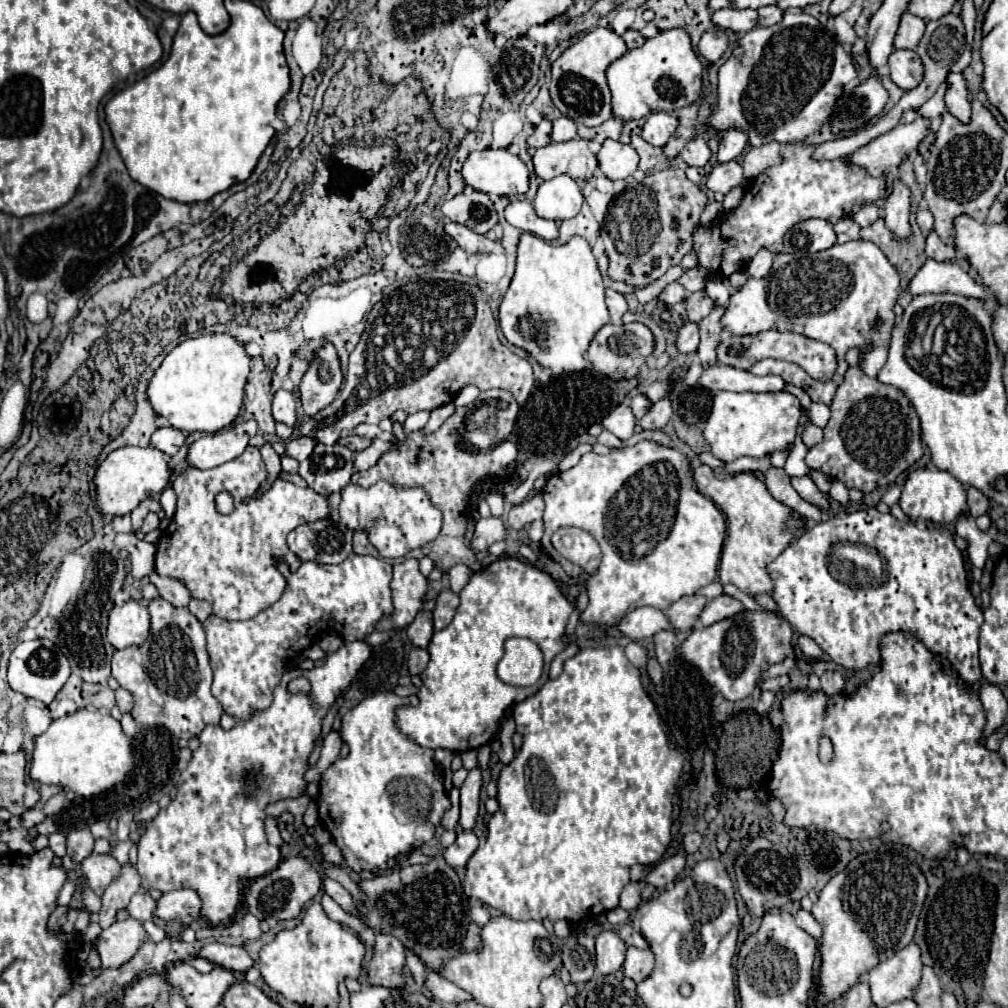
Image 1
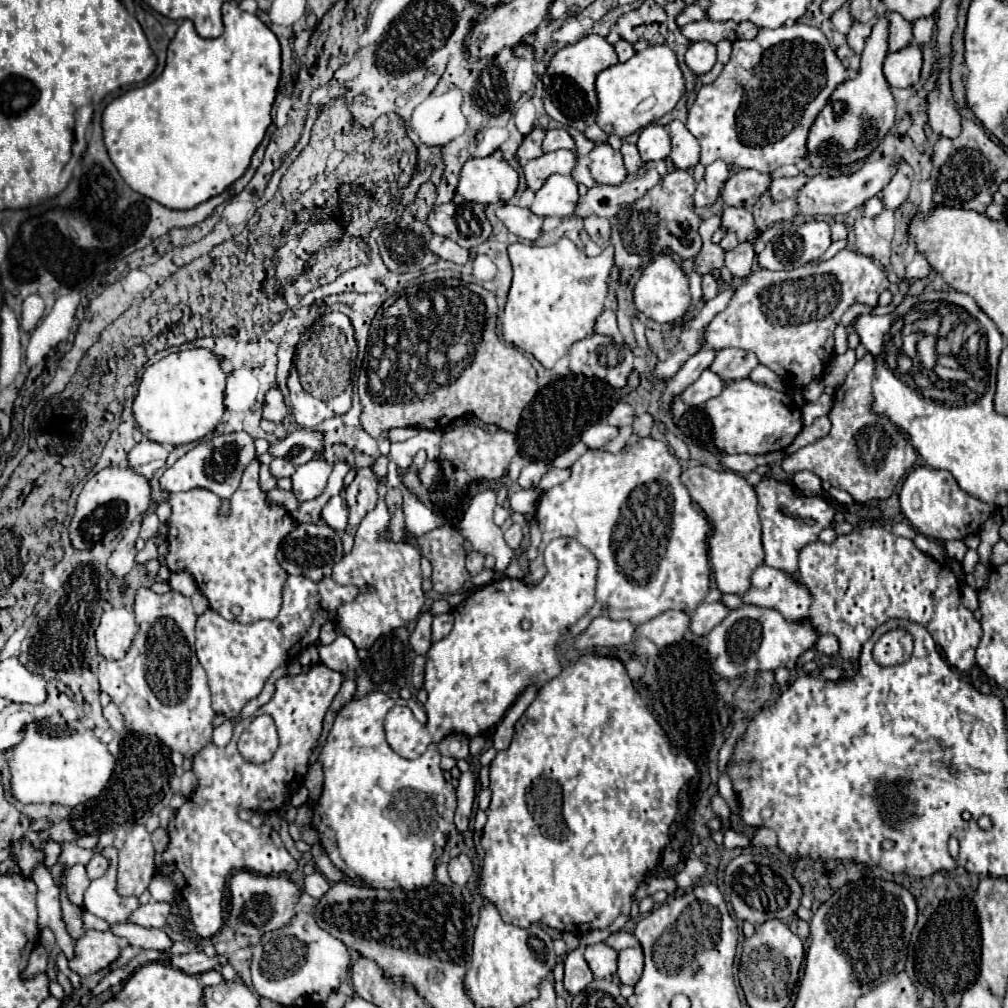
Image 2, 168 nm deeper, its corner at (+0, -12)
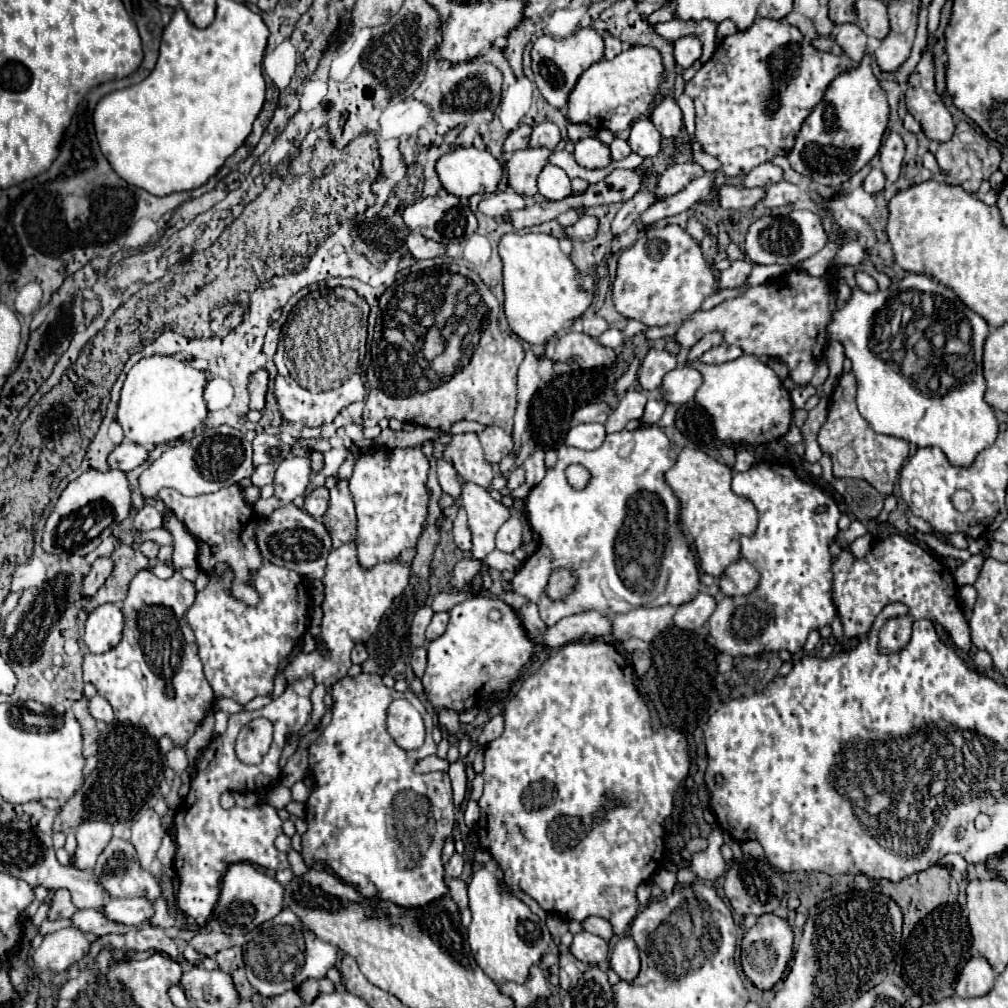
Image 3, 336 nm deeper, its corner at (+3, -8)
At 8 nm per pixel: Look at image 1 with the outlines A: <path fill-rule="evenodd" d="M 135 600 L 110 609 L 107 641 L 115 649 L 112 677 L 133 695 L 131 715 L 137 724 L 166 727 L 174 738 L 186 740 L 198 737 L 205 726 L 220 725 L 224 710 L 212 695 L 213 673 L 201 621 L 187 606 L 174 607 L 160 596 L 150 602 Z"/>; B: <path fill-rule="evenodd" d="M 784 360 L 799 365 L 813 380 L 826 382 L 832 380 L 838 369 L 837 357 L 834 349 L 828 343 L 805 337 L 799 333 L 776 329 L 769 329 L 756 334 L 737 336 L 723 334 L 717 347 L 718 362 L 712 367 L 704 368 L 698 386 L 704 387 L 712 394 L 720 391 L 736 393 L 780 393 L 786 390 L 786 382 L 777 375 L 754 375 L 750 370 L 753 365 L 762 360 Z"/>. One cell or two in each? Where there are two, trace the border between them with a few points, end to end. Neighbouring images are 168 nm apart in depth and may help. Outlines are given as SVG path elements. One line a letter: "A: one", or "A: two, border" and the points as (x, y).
A: two, border (147, 602), (150, 616), (147, 638), (138, 646), (131, 645), (115, 650)
B: two, border (717, 362), (733, 367), (749, 370)

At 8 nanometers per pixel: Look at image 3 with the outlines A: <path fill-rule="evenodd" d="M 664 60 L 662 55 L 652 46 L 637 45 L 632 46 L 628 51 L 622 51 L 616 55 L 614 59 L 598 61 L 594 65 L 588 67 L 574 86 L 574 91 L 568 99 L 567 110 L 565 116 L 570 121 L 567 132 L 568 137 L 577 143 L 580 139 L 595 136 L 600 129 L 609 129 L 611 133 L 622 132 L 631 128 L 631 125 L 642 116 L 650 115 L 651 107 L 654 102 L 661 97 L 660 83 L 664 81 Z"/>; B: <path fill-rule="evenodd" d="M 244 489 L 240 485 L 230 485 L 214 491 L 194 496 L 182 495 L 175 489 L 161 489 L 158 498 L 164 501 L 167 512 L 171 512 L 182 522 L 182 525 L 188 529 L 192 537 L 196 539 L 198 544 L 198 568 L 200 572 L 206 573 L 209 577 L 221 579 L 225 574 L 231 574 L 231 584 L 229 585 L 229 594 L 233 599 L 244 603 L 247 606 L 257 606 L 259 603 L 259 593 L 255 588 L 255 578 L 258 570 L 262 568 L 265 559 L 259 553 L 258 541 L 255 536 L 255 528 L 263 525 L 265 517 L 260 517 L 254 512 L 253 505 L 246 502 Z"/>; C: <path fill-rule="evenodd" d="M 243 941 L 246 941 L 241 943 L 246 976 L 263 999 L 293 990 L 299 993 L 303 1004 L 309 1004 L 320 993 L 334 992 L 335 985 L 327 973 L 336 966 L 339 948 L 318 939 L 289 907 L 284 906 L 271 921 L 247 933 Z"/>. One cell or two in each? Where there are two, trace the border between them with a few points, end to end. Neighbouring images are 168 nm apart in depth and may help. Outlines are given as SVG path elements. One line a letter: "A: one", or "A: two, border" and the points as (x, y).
A: two, border (571, 122), (586, 123), (596, 132)
B: one
C: two, border (326, 978), (308, 978), (297, 990)

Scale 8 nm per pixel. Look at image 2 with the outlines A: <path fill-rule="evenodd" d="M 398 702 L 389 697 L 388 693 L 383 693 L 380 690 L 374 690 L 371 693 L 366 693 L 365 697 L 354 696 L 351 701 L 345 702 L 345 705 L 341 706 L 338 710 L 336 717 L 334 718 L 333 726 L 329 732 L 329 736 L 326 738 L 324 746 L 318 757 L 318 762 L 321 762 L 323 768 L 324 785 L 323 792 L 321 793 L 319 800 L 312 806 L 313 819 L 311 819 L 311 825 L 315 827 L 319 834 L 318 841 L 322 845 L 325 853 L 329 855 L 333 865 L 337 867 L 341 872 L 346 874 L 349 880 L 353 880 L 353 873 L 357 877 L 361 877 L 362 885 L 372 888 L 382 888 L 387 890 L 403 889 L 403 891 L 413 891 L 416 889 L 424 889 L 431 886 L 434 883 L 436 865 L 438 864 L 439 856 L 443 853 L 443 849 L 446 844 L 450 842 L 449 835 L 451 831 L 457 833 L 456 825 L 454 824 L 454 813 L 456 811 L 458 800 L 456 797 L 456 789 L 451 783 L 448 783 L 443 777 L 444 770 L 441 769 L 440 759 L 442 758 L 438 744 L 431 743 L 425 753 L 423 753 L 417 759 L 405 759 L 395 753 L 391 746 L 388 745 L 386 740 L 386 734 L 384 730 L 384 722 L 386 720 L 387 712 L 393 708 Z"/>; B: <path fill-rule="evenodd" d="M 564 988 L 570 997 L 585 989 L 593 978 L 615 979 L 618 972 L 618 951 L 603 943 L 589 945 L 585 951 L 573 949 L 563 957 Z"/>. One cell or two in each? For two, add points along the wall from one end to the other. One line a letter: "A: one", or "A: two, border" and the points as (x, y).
A: one
B: two, border (584, 951), (584, 960), (594, 977)

